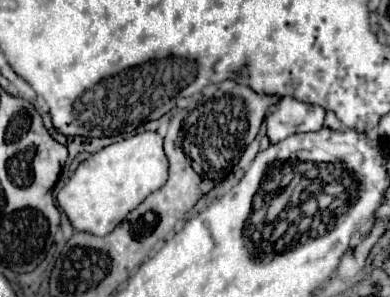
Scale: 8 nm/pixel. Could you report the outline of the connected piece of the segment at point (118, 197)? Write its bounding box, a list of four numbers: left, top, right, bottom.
[57,132,169,236]

